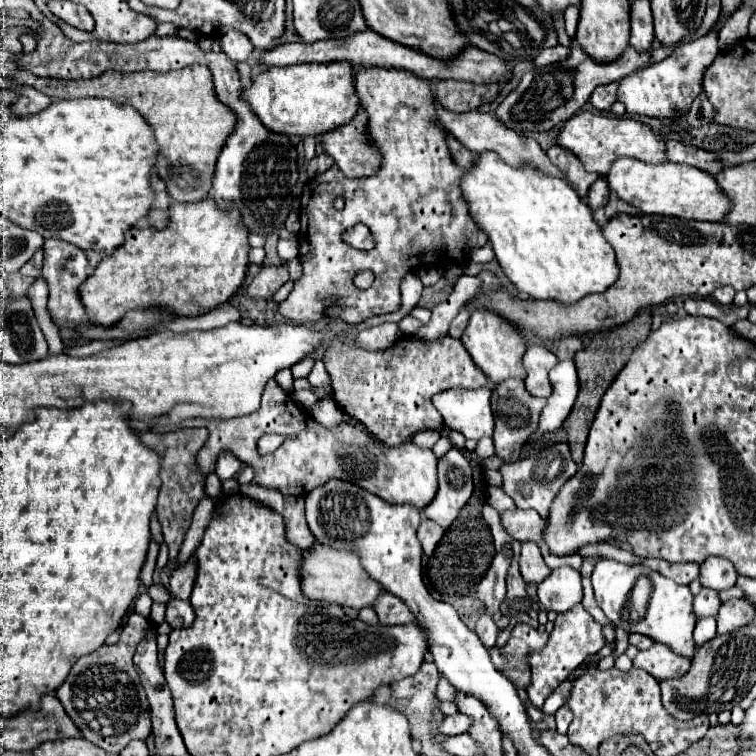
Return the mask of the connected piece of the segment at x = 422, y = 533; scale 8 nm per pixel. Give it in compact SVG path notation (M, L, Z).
M430 519L422 521L422 525L420 525L420 529L418 529L418 539L420 539L422 549L424 549L424 553L426 553L428 557L432 557L432 553L434 553L438 541L442 539L442 535L444 535L444 529L442 529L438 523L434 523L434 521L430 521Z

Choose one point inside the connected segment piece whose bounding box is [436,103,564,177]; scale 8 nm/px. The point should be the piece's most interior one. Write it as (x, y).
(479, 132)

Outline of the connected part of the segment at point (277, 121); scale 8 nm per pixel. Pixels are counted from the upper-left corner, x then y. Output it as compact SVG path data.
M346 61L306 63L290 67L270 67L260 73L254 83L244 89L242 99L250 103L260 121L274 133L282 135L322 135L346 121L358 111L358 95L354 93L354 69Z

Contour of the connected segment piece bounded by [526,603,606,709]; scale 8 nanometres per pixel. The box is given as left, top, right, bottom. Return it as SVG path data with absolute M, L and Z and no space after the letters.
M578 603L574 605L568 613L558 615L554 623L554 631L546 643L544 649L540 651L530 651L528 653L528 667L530 667L530 685L526 687L530 703L542 709L544 699L564 681L568 675L578 669L590 655L598 653L606 645L604 635L602 635L602 625L592 619L592 615Z

